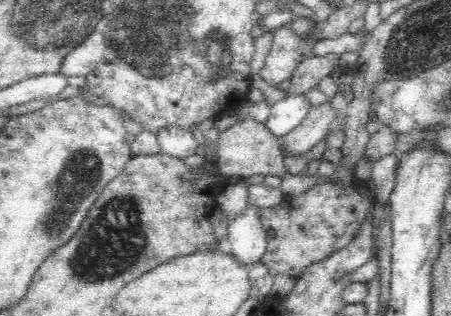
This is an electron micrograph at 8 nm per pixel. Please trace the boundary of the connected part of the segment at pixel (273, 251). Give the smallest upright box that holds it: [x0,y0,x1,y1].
[258,182,368,279]

